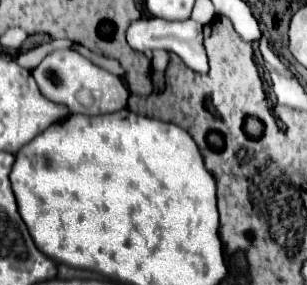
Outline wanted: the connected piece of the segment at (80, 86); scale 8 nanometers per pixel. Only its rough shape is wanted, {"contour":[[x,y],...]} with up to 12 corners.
{"contour":[[71,49],[49,53],[33,77],[71,113],[127,107],[113,73]]}

